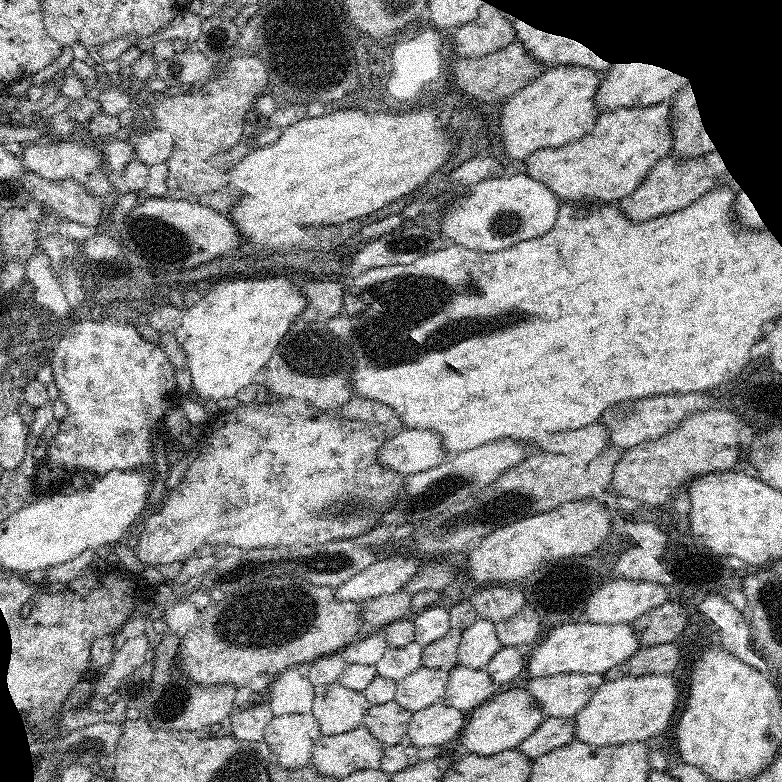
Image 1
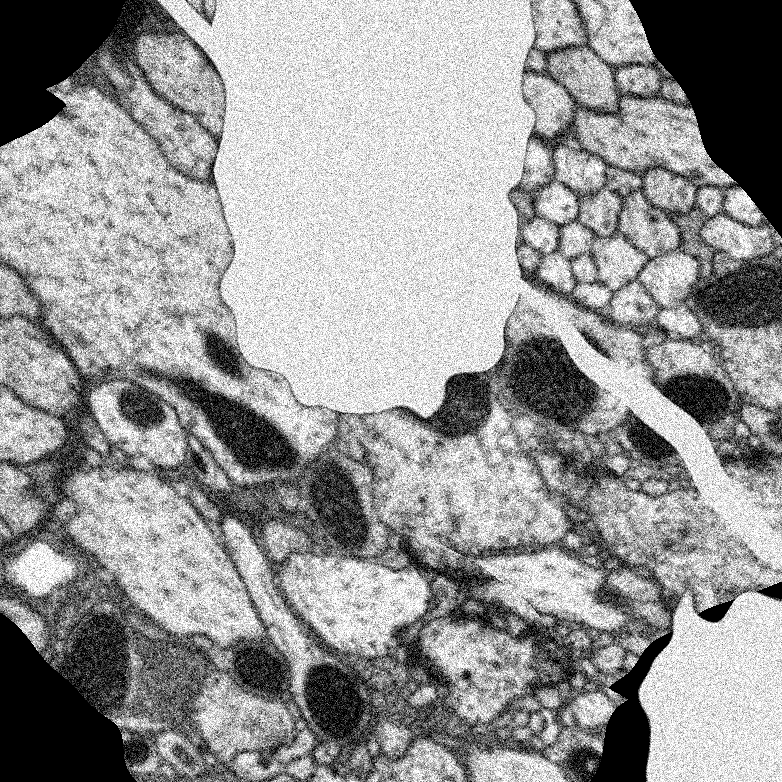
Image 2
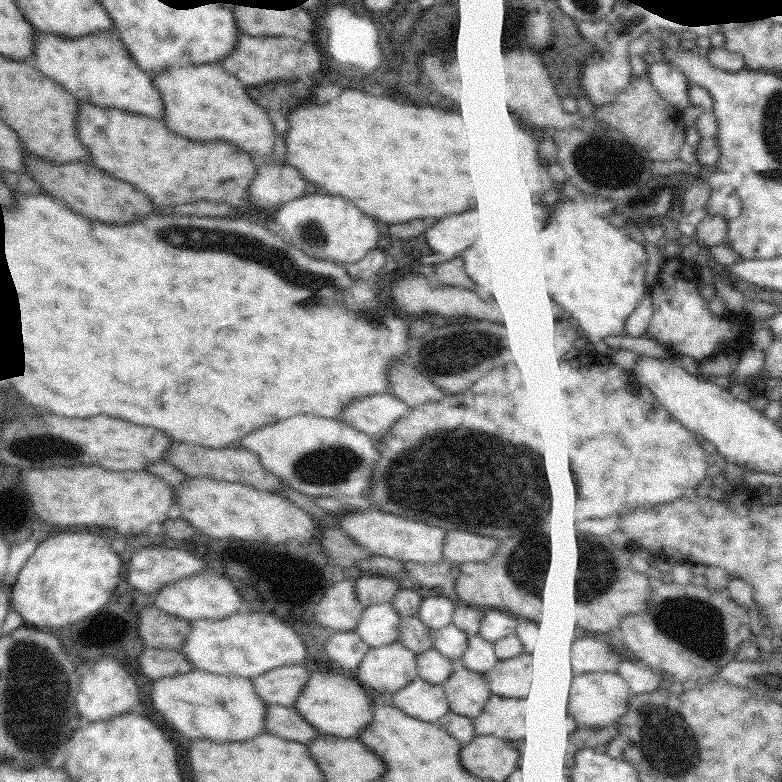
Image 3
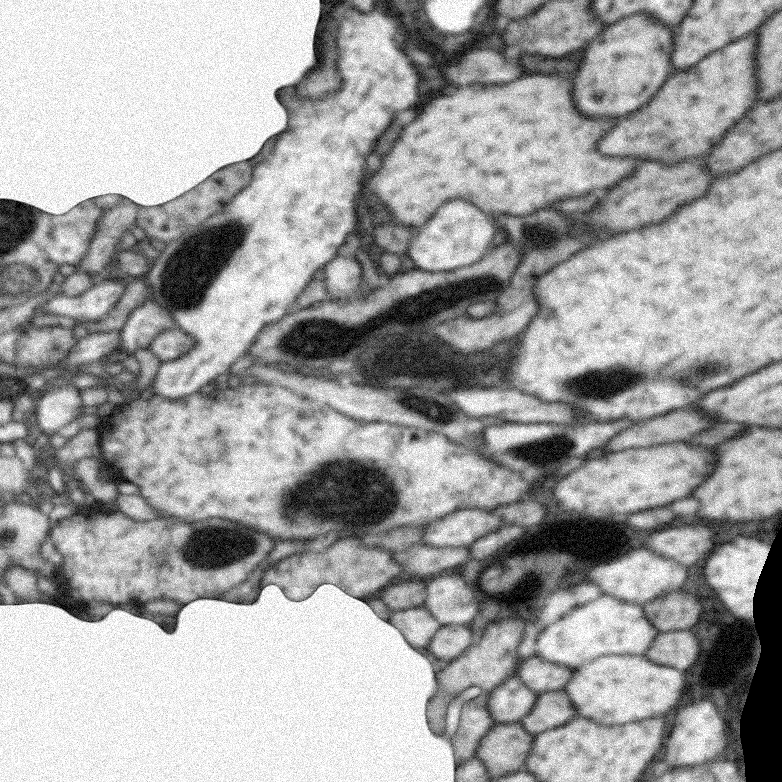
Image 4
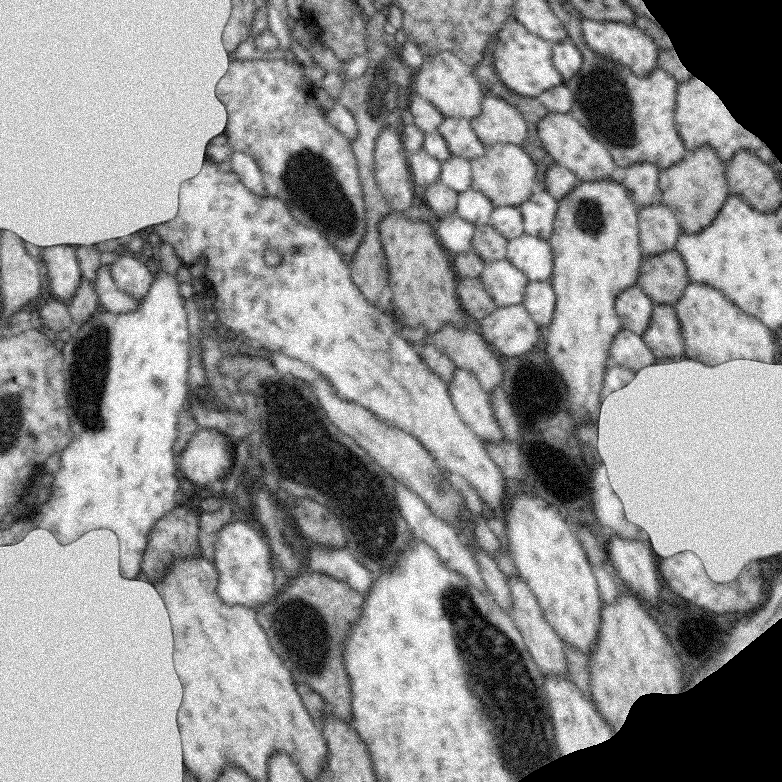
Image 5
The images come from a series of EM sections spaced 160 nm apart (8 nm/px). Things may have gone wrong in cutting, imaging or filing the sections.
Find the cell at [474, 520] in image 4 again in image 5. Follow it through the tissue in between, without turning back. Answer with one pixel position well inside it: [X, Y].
[471, 400]

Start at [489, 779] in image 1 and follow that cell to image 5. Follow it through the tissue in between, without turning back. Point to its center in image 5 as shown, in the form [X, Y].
[664, 278]

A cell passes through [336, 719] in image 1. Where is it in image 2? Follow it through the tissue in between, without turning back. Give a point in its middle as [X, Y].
[618, 262]

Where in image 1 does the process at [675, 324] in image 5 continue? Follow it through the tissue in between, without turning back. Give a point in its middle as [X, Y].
[554, 733]

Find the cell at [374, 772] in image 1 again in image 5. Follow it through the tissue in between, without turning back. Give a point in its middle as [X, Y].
[569, 144]

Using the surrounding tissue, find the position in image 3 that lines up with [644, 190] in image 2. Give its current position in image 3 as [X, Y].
[481, 741]

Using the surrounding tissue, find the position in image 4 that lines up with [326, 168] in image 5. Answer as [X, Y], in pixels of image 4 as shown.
[210, 566]

